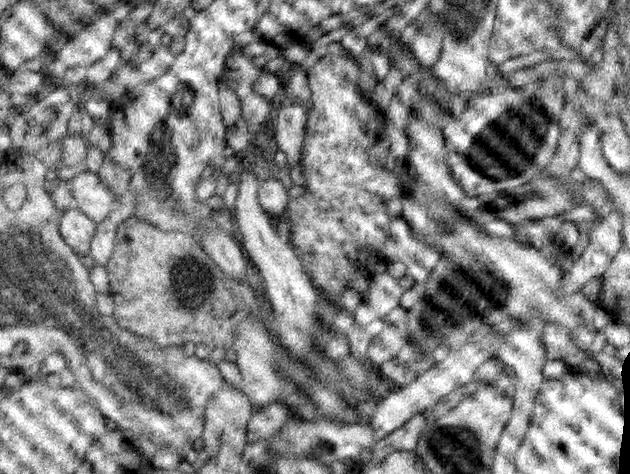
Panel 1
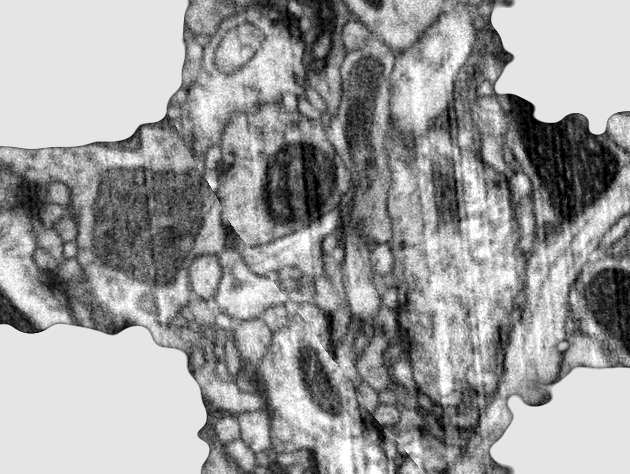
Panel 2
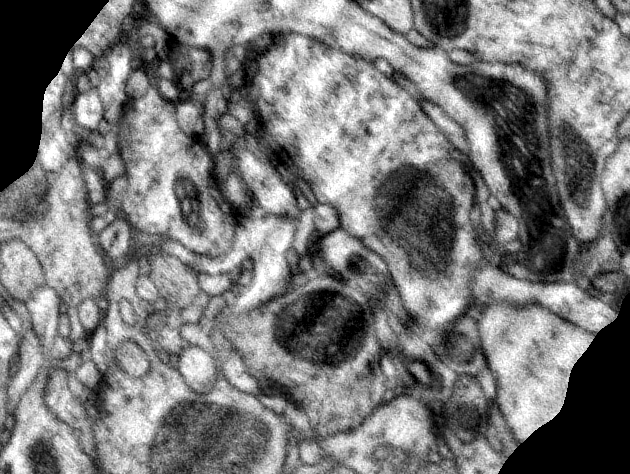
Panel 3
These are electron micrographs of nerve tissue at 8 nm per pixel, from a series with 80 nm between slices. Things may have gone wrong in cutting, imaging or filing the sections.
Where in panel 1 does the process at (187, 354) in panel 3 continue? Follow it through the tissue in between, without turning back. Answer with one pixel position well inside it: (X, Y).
(76, 229)

